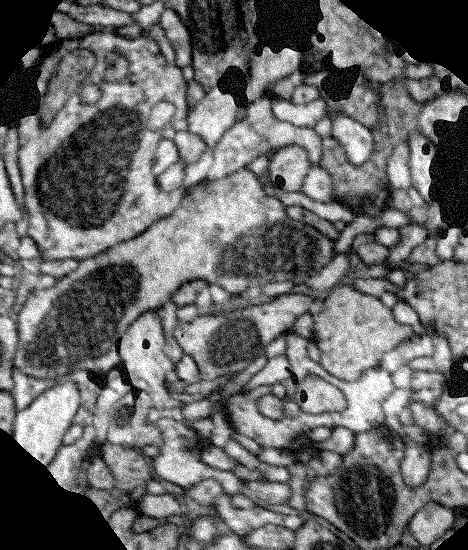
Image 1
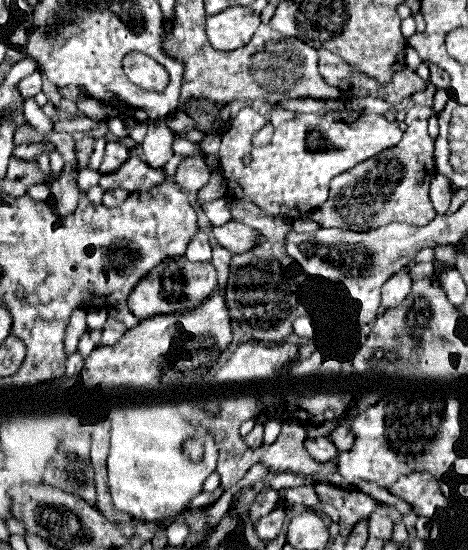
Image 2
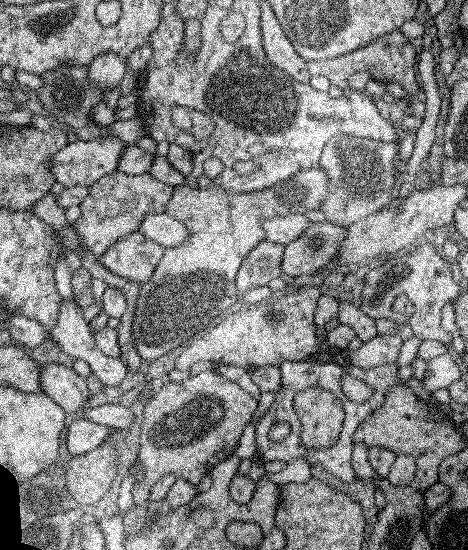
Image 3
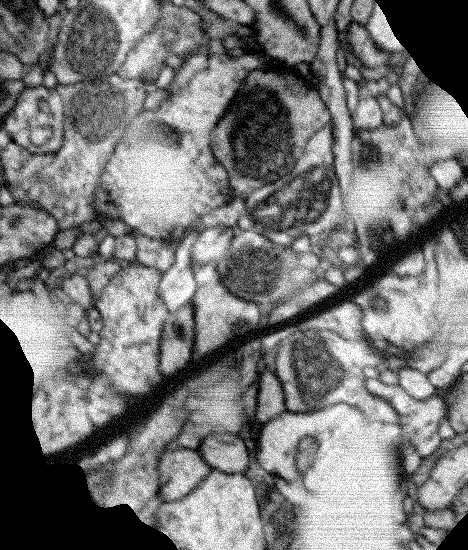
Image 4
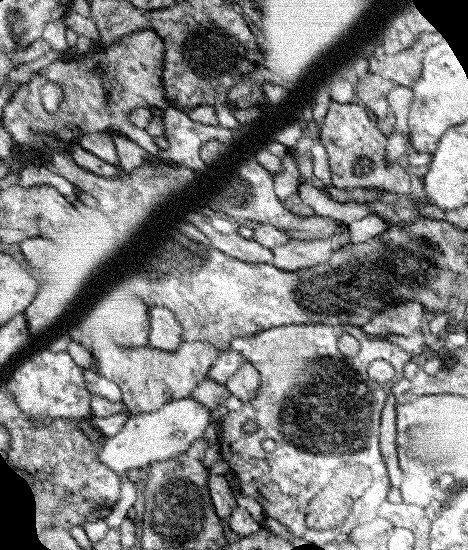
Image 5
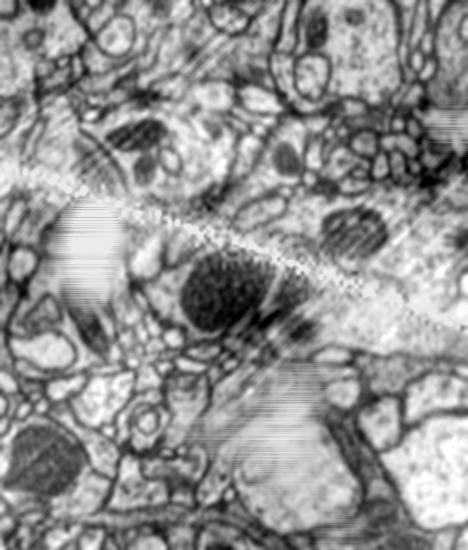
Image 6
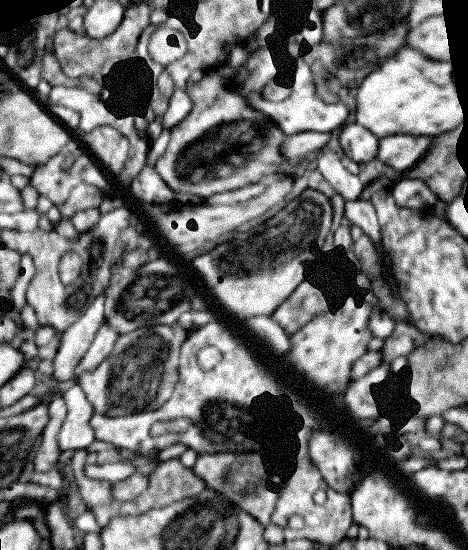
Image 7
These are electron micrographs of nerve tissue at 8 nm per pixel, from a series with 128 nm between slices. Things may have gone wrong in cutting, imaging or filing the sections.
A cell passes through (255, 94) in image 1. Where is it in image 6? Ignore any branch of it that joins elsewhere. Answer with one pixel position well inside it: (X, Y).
(381, 168)

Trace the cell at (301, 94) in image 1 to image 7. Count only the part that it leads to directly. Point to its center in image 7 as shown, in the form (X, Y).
(369, 360)

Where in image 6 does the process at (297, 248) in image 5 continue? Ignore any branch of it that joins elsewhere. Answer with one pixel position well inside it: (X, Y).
(270, 207)

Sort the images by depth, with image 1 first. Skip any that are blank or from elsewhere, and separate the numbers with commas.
1, 5, 3, 7, 4, 2, 6

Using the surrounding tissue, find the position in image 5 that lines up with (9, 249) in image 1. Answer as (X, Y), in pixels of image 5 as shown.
(422, 373)

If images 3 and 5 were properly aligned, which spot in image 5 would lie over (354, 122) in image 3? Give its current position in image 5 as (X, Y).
(408, 332)

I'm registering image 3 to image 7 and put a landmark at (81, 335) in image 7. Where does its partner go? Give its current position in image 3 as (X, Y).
(408, 239)

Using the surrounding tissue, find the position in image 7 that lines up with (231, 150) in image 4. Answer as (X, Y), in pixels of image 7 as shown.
(167, 368)

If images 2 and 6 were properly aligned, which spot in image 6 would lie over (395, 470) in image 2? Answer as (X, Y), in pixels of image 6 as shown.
(64, 491)

